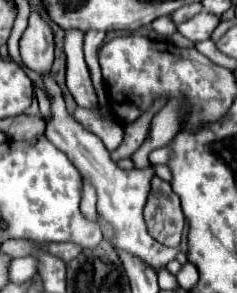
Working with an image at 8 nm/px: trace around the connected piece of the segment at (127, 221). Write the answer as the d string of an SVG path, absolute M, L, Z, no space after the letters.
M42 74L42 76L44 76L46 94L50 98L50 120L46 122L46 136L66 156L70 156L70 162L78 168L82 176L90 176L90 180L94 180L94 186L98 192L98 214L112 226L112 240L110 240L112 246L142 260L154 272L160 272L162 268L166 268L168 262L176 260L176 256L180 254L180 248L168 248L164 244L158 244L158 240L150 236L146 220L144 220L144 206L150 194L150 182L156 176L154 168L152 166L142 168L142 170L140 168L134 168L134 170L118 168L110 160L110 152L106 150L102 140L94 136L92 132L88 132L78 120L70 116L70 112L66 110L64 98L62 98L62 90L56 84L54 76L50 74Z

